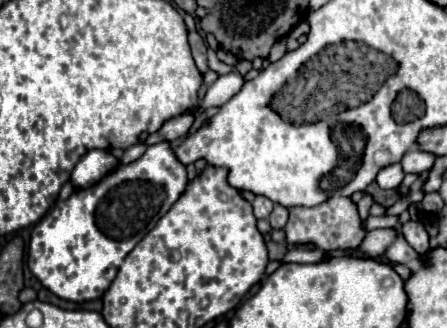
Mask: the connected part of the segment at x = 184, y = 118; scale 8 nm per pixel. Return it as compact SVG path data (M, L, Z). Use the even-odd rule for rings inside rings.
M186 112L182 116L176 116L172 120L168 120L158 132L150 134L146 138L146 144L156 144L156 142L162 142L162 140L170 140L170 142L180 140L188 134L188 130L192 128L192 122L194 122L194 116L190 112Z

